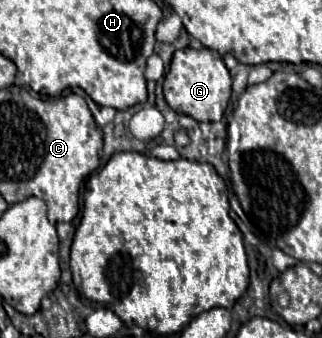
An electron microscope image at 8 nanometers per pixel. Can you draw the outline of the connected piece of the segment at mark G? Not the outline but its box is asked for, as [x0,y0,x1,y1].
[164,47,232,121]

